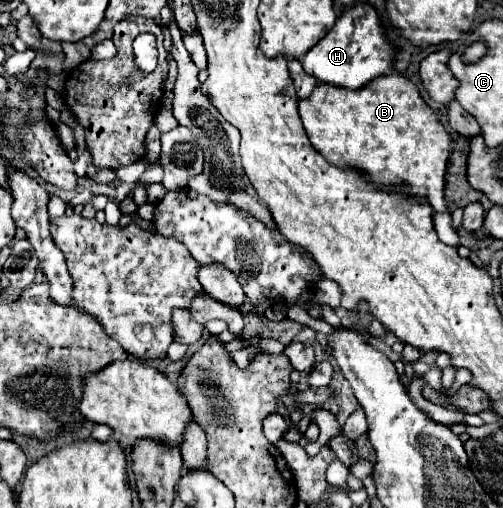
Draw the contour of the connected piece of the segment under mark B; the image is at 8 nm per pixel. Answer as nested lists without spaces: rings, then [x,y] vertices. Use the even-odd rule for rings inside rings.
[[[391,72],[371,80],[357,90],[319,82],[311,96],[299,100],[299,114],[311,144],[321,150],[333,164],[349,164],[361,168],[377,184],[385,186],[405,182],[409,186],[409,194],[429,200],[437,212],[449,212],[445,202],[445,174],[449,156],[453,152],[453,138],[439,122],[437,114],[425,104],[419,88],[409,78],[401,76],[399,72]]]

